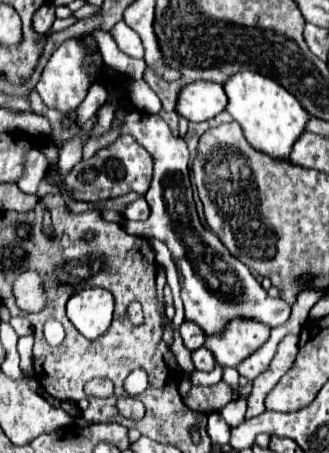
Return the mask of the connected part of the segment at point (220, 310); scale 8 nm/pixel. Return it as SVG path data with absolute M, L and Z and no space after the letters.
M127 111L119 123L119 131L121 135L133 135L153 157L153 179L145 195L151 207L151 217L147 221L125 221L125 231L155 237L169 247L179 273L185 319L201 325L205 333L221 333L233 317L251 317L269 327L285 325L291 305L269 297L261 283L251 275L249 267L237 261L219 237L201 225L189 183L189 151L185 141L175 137L159 115L145 115L141 111Z

